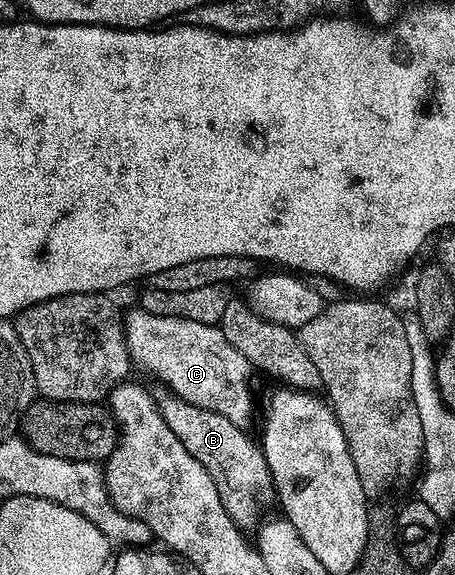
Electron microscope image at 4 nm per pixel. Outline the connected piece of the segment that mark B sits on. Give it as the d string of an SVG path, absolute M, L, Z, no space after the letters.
M170 390L158 393L159 413L165 418L169 430L177 434L181 446L209 470L209 478L213 478L213 486L217 486L217 494L221 494L221 504L235 524L244 523L243 516L251 516L259 506L259 491L268 487L271 471L263 457L262 447L247 437L244 429L233 426L229 418L217 414L213 410L205 410L182 400Z

